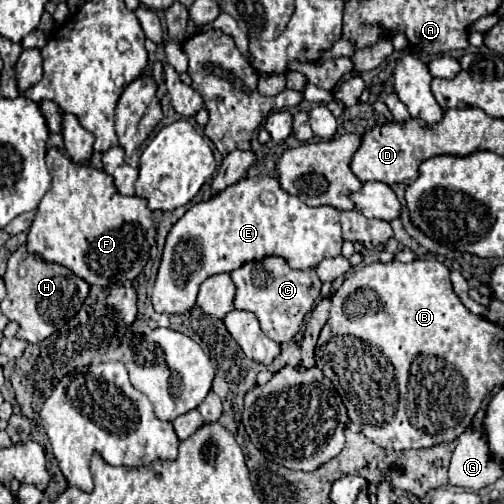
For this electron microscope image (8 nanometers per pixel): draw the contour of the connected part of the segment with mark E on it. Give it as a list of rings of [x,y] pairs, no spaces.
[[[256,176],[256,178],[244,178],[228,186],[218,196],[204,200],[200,204],[194,204],[170,230],[166,238],[166,246],[164,246],[162,264],[158,268],[158,278],[152,290],[154,310],[160,314],[184,314],[196,304],[198,288],[208,276],[232,272],[246,262],[260,260],[270,254],[286,258],[286,262],[292,268],[300,268],[300,270],[316,268],[324,258],[340,254],[340,246],[344,240],[340,236],[338,214],[340,212],[332,206],[320,206],[320,208],[306,206],[300,198],[284,192],[276,178]]]

